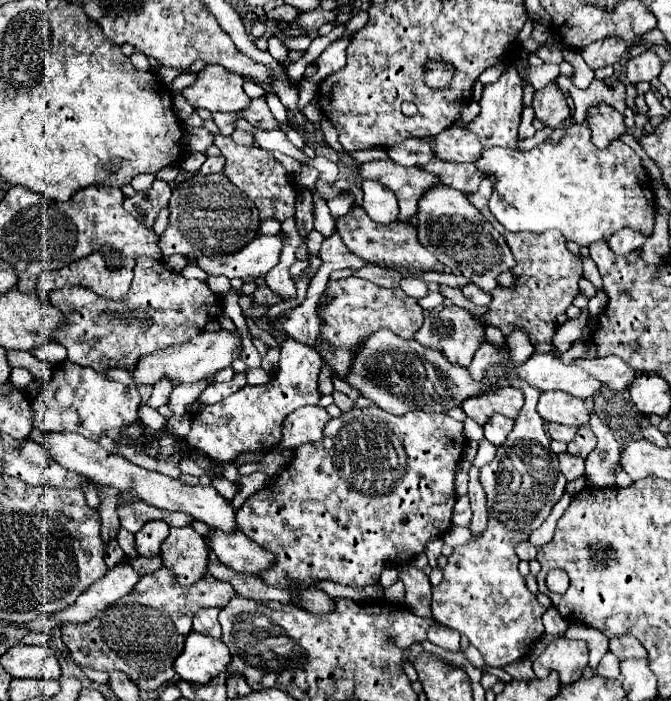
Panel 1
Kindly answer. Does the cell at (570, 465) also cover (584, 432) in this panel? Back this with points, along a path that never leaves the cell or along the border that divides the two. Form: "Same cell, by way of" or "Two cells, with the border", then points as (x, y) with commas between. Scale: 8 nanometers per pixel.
Two cells, with the border (567, 451), (570, 454), (573, 454), (574, 456), (581, 456), (585, 459)

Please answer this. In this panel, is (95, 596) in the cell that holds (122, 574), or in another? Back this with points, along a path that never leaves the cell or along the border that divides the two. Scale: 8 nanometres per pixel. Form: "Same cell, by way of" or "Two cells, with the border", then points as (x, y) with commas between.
Same cell, by way of (109, 591)

